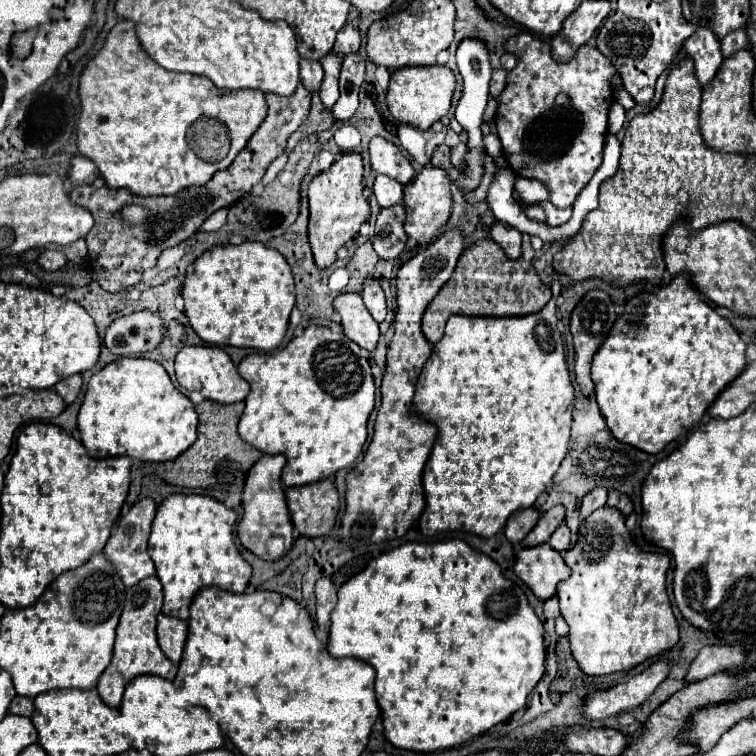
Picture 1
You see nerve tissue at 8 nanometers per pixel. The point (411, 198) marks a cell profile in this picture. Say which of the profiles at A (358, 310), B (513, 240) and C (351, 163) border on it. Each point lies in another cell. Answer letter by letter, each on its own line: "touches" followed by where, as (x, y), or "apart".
A: apart
B: apart
C: apart

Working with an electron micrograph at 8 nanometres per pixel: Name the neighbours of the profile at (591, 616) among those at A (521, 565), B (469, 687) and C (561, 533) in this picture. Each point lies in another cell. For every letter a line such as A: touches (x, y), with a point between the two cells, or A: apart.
A: touches (567, 577)
B: apart
C: touches (568, 548)

